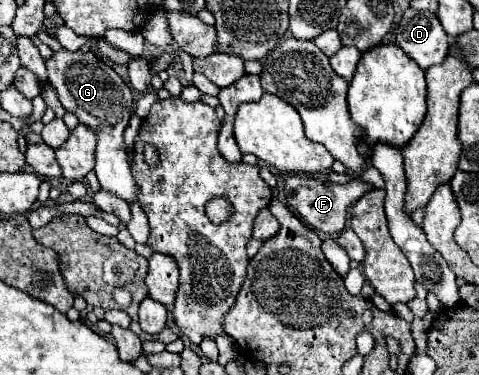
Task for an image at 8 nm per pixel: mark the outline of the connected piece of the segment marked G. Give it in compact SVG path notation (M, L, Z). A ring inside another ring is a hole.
M59 50L45 64L49 72L49 84L55 88L61 106L67 112L75 114L81 124L85 124L97 134L95 174L101 182L101 188L117 194L127 202L137 200L137 184L131 176L127 148L123 142L123 130L135 112L135 102L129 86L111 66L107 66L93 52Z

